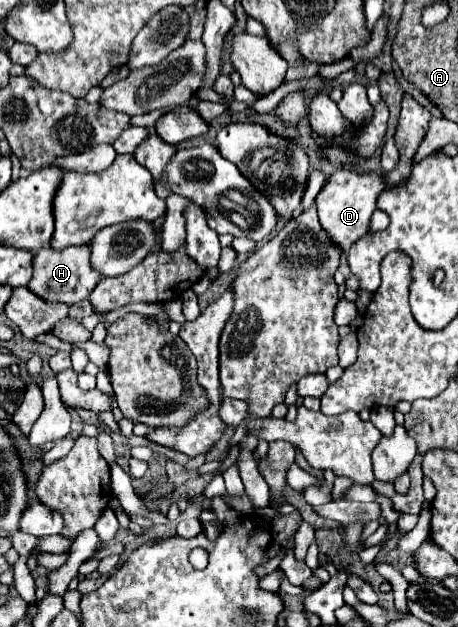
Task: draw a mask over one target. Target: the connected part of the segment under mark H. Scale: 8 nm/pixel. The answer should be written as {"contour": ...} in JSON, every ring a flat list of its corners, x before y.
{"contour":[[88,244,70,246,64,250,52,250,48,246,48,248,42,248,40,252,36,252,32,262,34,262,34,276,28,284,28,288,34,290,34,294,42,296,48,302,76,304,76,302,88,298,90,292,94,290,94,286,102,278,102,274,98,270,94,270,90,264,90,246]]}

